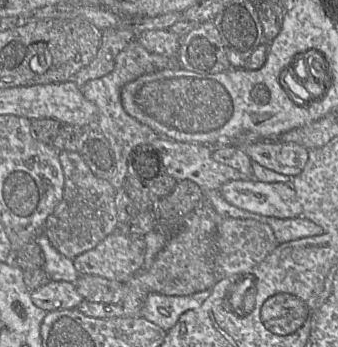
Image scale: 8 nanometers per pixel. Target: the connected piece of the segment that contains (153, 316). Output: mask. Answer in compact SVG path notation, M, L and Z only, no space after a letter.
M207 289L186 296L150 293L140 316L169 331L183 313L198 308L210 292L211 289Z

